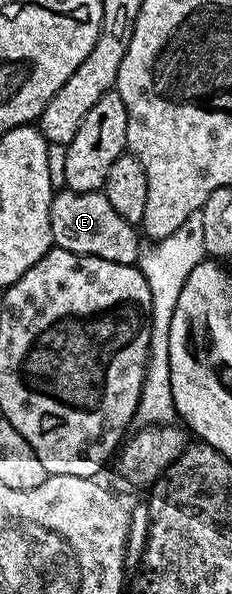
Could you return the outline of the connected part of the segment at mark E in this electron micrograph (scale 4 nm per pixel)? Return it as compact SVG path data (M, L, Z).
M60 188L52 195L50 204L50 232L52 241L59 249L82 256L98 256L114 264L137 265L142 253L141 235L131 222L122 220L118 212L106 200L103 192L74 192Z

